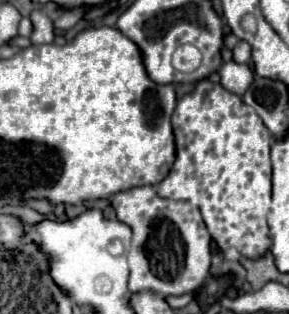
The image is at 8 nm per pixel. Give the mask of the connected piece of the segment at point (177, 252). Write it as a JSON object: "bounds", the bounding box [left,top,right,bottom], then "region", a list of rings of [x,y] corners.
{"bounds":[111,186,211,296],"region":[[[141,186],[119,192],[111,198],[117,218],[133,230],[129,250],[129,290],[159,292],[161,296],[181,296],[197,290],[209,276],[211,236],[201,220],[201,212],[183,200],[157,196],[155,186]]]}

